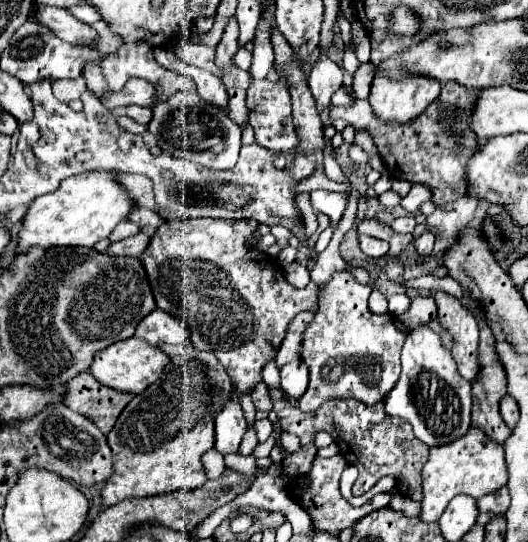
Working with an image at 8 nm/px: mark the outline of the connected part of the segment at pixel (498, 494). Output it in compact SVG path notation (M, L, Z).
M500 487L498 491L490 493L490 495L484 495L482 499L478 499L478 509L480 509L480 515L478 515L478 525L486 525L488 519L492 515L504 515L510 507L510 491L508 487Z

